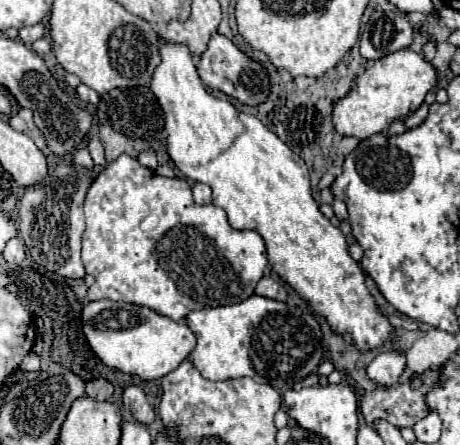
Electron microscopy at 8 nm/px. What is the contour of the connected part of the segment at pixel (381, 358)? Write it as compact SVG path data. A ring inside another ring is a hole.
M398 352L378 354L366 368L366 376L378 386L396 386L406 368L406 356Z

